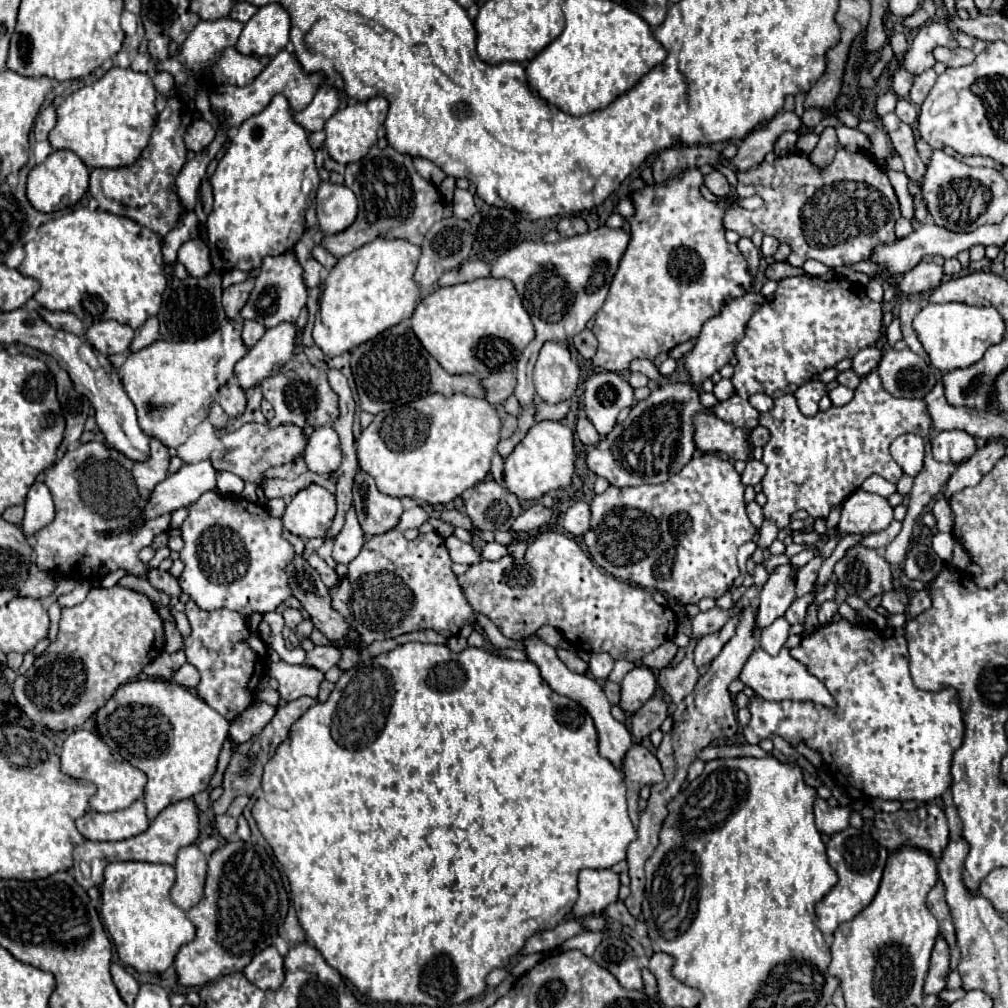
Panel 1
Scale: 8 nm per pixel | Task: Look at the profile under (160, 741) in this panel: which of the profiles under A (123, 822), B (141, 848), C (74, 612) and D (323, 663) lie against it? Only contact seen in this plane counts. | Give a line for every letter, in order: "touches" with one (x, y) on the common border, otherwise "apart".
A: touches (145, 809)
B: touches (169, 805)
C: touches (113, 693)
D: apart

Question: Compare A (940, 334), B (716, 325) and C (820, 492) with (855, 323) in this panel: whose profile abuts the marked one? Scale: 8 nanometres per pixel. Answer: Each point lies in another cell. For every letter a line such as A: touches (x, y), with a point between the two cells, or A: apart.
A: apart
B: touches (746, 324)
C: touches (784, 394)

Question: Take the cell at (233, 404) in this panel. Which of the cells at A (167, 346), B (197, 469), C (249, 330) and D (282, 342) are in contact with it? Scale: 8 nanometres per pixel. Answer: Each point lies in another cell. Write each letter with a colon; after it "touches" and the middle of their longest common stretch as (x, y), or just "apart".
A: touches (220, 387)
B: apart
C: apart
D: touches (239, 384)

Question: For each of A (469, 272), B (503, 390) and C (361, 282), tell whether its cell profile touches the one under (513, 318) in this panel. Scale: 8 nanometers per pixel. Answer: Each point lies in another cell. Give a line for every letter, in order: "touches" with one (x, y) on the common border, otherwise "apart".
A: touches (463, 282)
B: touches (498, 372)
C: touches (414, 308)

